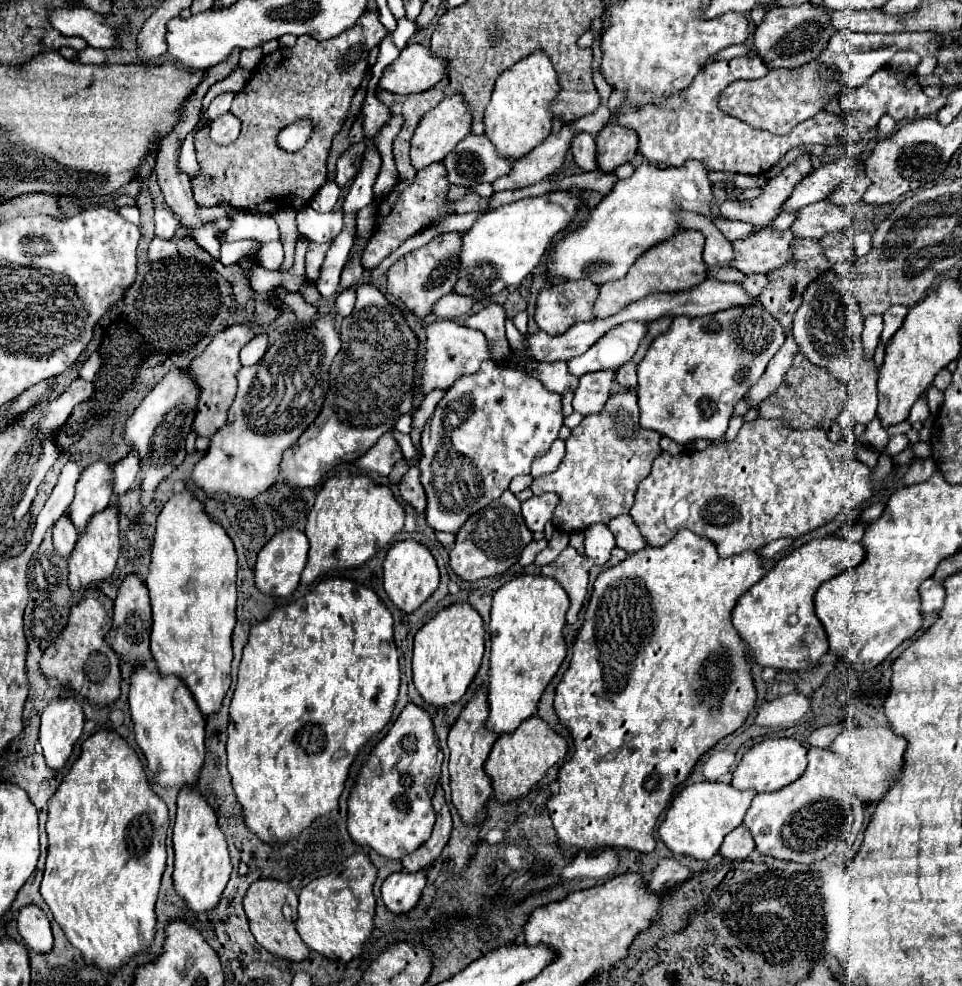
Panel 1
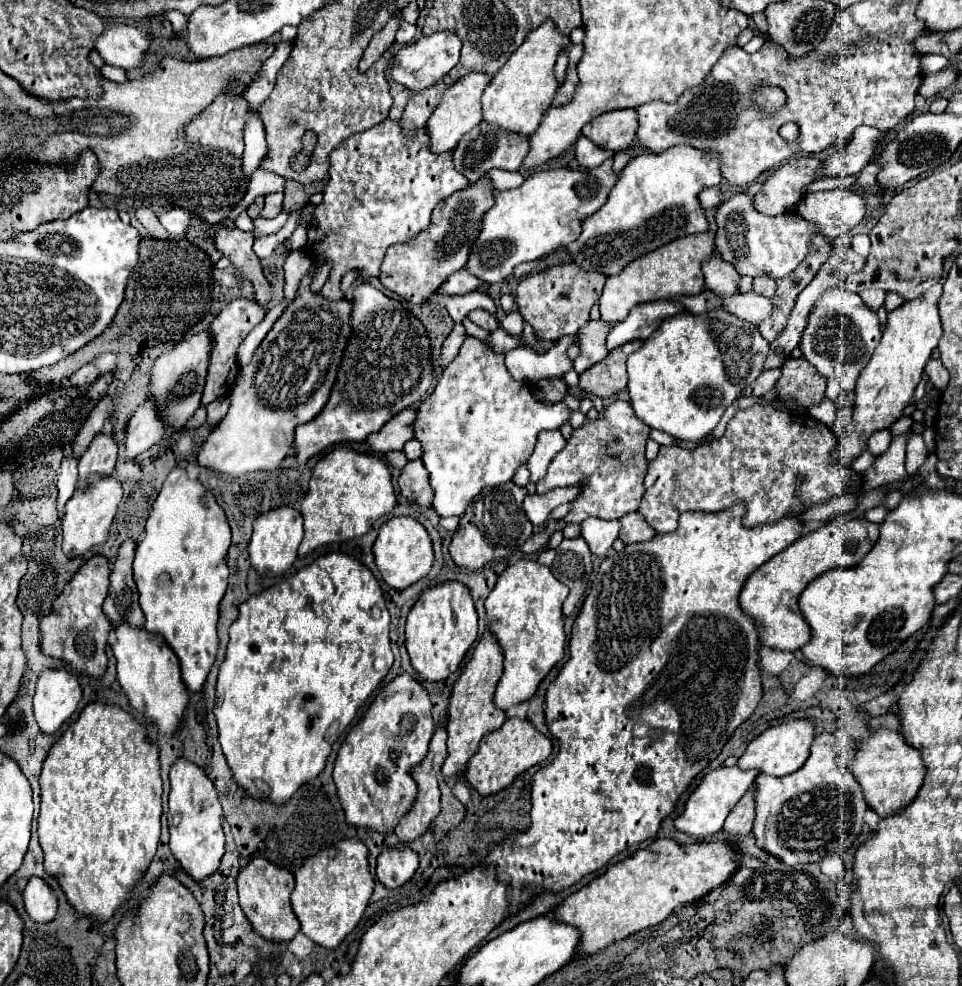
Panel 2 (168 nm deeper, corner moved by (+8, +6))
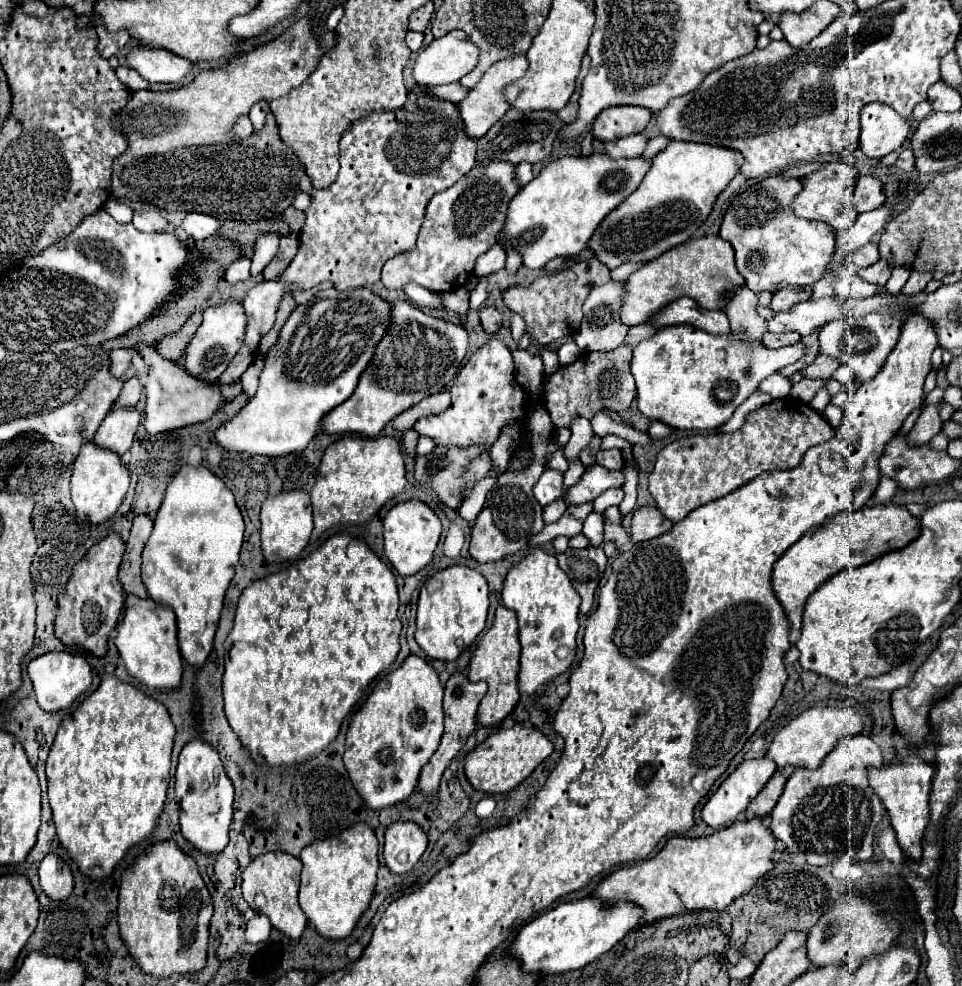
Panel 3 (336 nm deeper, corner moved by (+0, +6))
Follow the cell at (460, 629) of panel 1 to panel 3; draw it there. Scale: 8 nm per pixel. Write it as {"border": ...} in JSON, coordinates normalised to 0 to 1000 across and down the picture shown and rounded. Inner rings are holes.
{"border":[[[478,572],[457,578],[449,582],[437,598],[432,651],[443,661],[445,667],[457,671],[470,671],[503,639],[505,623],[507,623],[507,594],[499,580]]]}

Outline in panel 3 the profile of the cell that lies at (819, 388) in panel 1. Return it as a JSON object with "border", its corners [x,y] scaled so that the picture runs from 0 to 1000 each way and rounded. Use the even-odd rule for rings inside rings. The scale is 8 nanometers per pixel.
{"border":[[[850,359],[850,363],[844,369],[840,369],[838,373],[834,373],[832,379],[838,381],[838,383],[844,383],[844,385],[850,385],[850,383],[852,385],[859,385],[859,383],[863,383],[869,377],[871,371],[873,369],[867,363],[861,363],[857,359]]]}

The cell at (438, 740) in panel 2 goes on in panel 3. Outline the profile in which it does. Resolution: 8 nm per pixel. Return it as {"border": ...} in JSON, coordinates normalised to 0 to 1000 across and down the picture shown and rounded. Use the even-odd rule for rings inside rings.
{"border":[[[472,684],[466,694],[464,694],[464,700],[462,700],[462,744],[459,744],[459,751],[457,751],[457,757],[455,761],[451,763],[451,767],[447,769],[447,773],[439,779],[439,785],[435,789],[435,801],[439,807],[443,807],[445,811],[453,809],[455,807],[455,799],[457,799],[457,791],[459,791],[459,785],[462,781],[466,779],[468,771],[478,763],[482,751],[493,742],[493,730],[495,730],[495,720],[497,720],[497,714],[501,710],[501,706],[505,704],[505,694],[503,692],[486,692],[484,684]]]}

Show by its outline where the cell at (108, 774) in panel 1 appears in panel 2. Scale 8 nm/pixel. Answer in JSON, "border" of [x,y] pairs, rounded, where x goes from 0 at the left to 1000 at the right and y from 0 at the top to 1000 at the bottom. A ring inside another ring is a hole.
{"border":[[[94,712],[81,726],[81,730],[73,732],[69,742],[54,755],[46,775],[44,775],[44,785],[42,785],[42,801],[44,801],[44,819],[42,819],[42,830],[40,830],[40,846],[42,846],[42,856],[46,862],[46,882],[52,888],[58,888],[69,911],[73,917],[79,921],[81,927],[94,927],[96,933],[108,935],[112,933],[121,919],[125,919],[131,911],[137,899],[146,892],[148,884],[152,878],[156,878],[164,852],[166,852],[166,828],[168,828],[168,791],[166,791],[166,759],[152,748],[152,736],[137,728],[133,722],[129,722],[125,716],[112,714],[112,712]]]}

